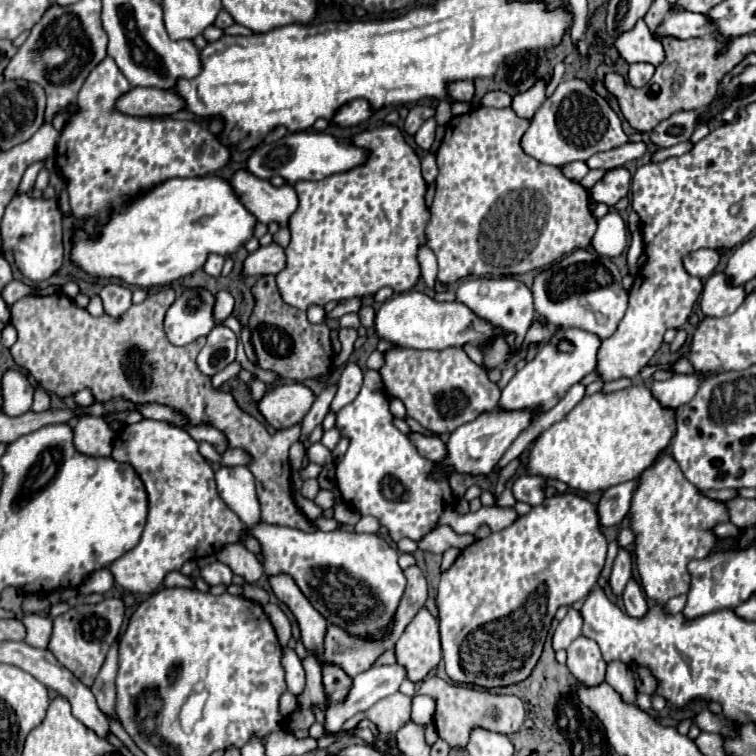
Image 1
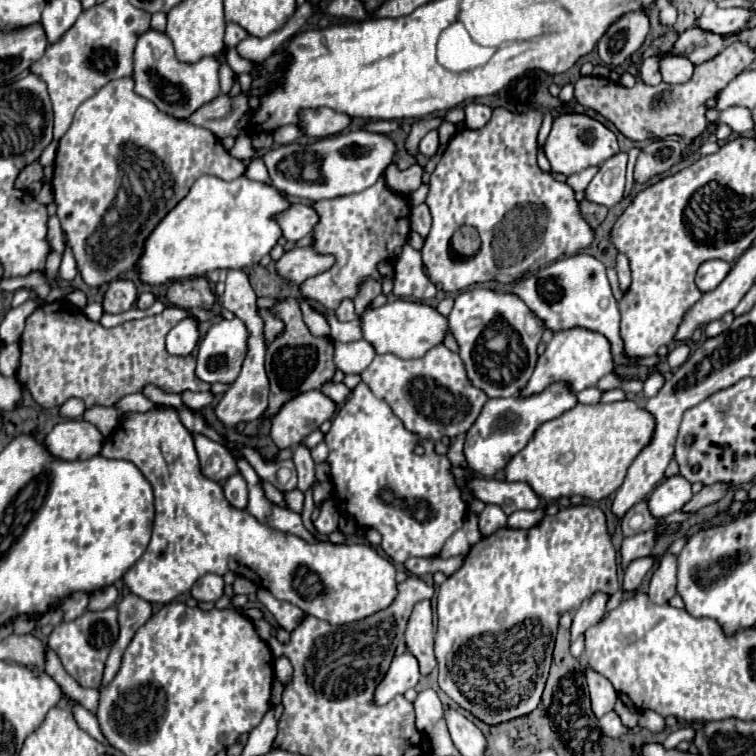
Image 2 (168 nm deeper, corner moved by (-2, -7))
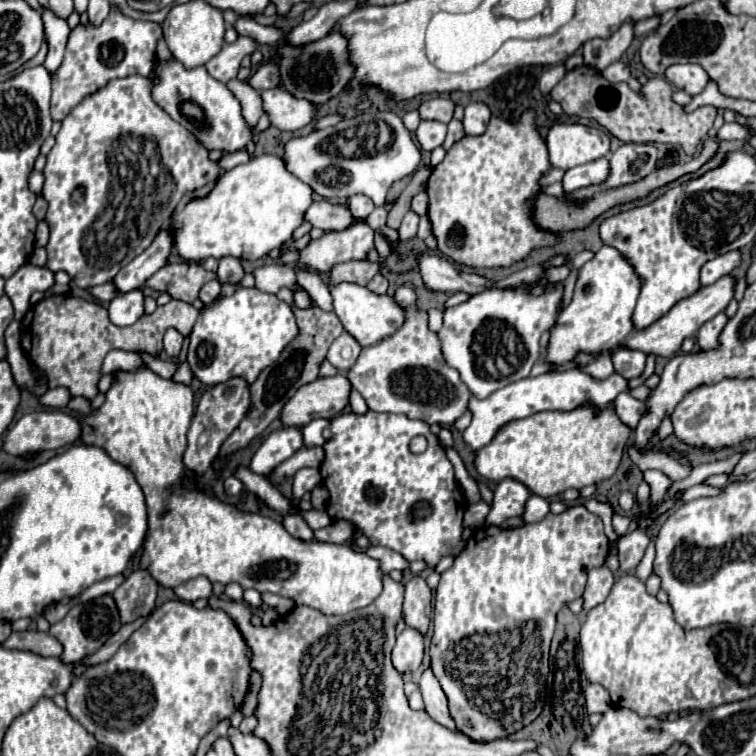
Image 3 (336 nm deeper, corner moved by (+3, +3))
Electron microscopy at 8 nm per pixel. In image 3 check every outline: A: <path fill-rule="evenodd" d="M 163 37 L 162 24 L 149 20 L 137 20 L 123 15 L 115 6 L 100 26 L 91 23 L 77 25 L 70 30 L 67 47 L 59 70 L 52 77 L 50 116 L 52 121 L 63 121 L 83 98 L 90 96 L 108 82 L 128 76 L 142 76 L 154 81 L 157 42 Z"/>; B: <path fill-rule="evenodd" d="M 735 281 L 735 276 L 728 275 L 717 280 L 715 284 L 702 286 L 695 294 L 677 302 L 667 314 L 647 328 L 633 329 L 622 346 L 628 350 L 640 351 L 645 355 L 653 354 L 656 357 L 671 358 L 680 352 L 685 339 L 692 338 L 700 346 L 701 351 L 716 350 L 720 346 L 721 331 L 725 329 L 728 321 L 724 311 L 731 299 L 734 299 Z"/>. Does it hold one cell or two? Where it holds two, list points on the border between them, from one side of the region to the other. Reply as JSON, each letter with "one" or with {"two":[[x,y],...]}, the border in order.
{"A":"one","B":{"two":[[723,312],[720,311],[711,317],[696,332],[695,339]]}}

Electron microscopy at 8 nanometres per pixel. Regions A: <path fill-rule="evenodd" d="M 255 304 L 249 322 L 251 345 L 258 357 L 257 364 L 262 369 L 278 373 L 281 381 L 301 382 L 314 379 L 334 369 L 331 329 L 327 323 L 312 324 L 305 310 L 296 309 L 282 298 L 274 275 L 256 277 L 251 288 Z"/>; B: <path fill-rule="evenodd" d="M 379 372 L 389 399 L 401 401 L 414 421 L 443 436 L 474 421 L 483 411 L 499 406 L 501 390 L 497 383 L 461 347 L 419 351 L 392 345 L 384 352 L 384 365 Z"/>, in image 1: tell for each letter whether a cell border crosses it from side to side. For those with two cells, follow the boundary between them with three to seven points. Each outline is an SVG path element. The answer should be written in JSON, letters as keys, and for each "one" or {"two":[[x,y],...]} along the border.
{"A":"one","B":"one"}

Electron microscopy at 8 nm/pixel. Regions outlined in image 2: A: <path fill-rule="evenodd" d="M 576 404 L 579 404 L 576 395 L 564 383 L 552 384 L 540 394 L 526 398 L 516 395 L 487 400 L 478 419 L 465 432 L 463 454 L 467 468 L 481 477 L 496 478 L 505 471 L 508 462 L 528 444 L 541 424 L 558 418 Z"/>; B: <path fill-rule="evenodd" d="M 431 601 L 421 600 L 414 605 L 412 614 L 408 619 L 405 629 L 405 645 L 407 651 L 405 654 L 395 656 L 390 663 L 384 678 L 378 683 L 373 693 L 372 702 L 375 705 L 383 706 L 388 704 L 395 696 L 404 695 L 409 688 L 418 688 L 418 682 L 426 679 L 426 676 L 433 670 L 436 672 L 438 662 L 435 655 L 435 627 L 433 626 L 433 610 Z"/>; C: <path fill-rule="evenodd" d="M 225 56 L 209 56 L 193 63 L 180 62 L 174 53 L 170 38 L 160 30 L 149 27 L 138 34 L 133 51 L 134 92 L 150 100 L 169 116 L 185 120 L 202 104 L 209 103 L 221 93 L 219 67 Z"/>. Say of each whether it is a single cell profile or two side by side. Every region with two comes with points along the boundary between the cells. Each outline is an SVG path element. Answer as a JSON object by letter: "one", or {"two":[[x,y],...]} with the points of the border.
{"A":"one","B":{"two":[[407,650],[417,661],[419,673],[423,678]]},"C":"one"}

